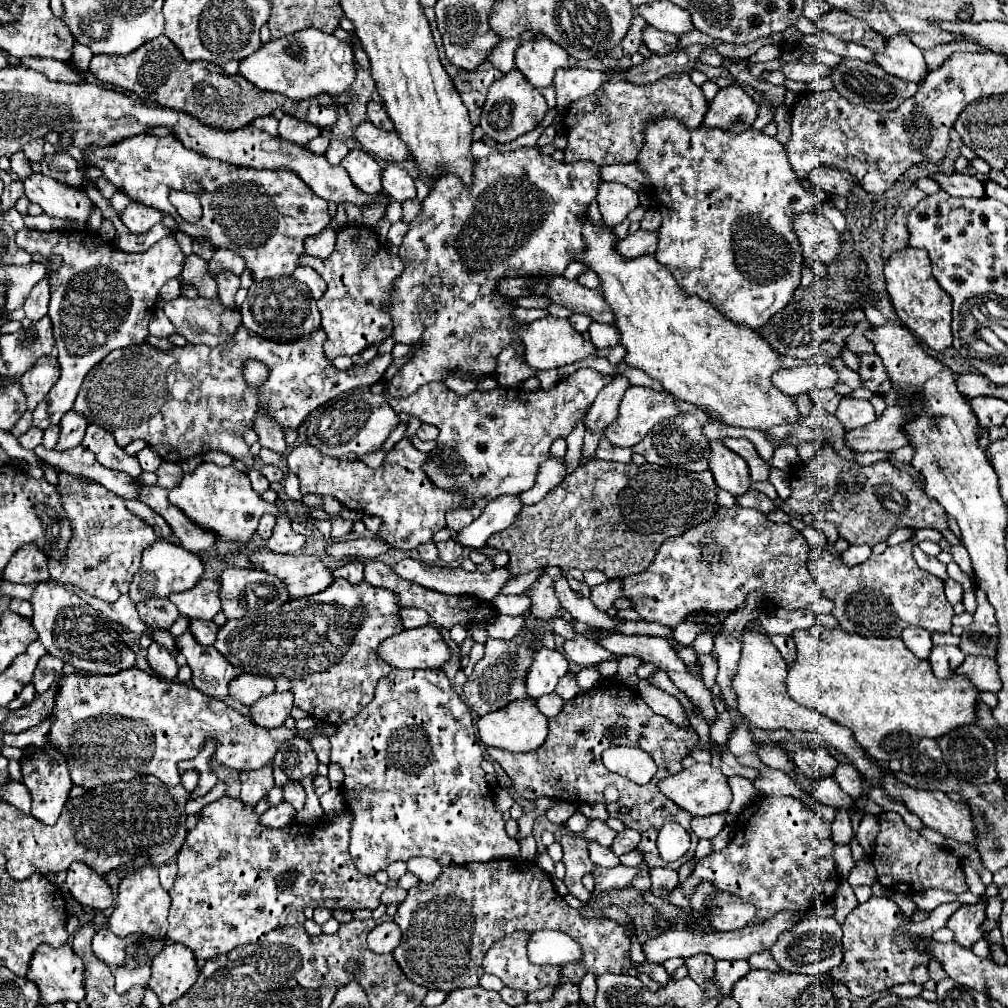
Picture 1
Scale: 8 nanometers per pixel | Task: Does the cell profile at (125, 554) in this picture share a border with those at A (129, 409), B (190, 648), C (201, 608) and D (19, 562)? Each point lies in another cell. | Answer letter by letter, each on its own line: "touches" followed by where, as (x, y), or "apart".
A: apart
B: apart
C: apart
D: touches (48, 569)

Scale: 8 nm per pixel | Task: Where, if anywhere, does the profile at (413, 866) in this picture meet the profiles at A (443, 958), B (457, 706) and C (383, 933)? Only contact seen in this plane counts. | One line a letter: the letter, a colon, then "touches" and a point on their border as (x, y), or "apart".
A: touches (434, 879)
B: touches (421, 856)
C: apart

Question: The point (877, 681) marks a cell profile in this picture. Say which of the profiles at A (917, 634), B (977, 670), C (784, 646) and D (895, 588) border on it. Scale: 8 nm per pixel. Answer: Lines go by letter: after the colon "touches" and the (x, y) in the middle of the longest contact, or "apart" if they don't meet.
A: touches (911, 650)
B: touches (968, 678)
C: touches (796, 650)
D: touches (866, 635)

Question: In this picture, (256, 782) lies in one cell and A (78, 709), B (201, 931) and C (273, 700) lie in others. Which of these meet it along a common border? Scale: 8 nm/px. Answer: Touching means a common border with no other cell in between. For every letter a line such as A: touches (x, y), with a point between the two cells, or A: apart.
A: touches (257, 768)
B: touches (244, 803)
C: apart

